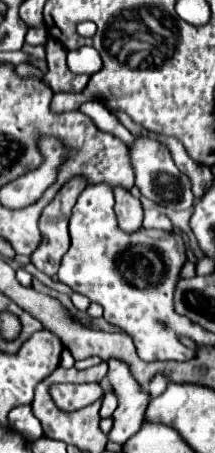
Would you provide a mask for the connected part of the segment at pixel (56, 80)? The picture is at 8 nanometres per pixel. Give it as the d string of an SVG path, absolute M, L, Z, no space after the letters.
M49 38L49 58L47 72L43 74L43 82L53 92L81 92L87 86L87 76L77 76L69 70L65 62L67 50L61 42Z

